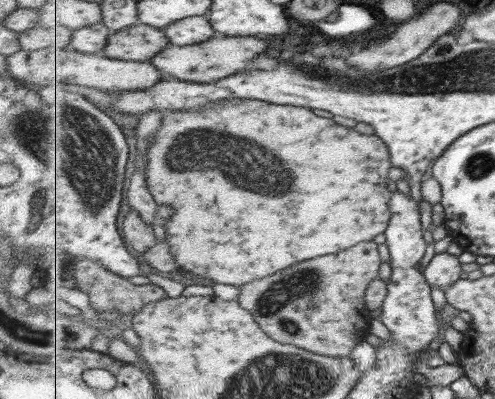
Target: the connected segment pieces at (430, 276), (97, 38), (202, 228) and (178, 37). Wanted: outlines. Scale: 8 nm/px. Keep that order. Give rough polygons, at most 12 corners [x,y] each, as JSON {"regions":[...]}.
{"regions":[[[435,253],[423,272],[430,285],[446,291],[461,279],[457,256]],[[103,22],[71,31],[68,47],[102,54],[113,31]],[[305,107],[166,111],[177,264],[240,287],[385,234],[392,153]],[[206,15],[181,19],[163,31],[179,46],[217,34]]]}

